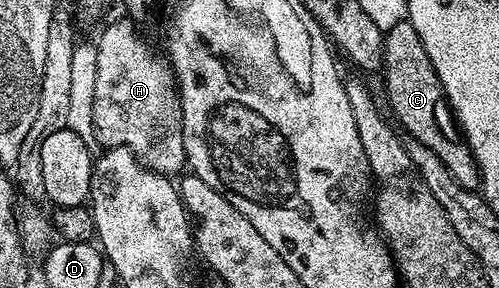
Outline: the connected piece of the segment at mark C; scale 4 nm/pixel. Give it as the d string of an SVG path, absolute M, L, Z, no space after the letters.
M409 18L385 29L380 75L386 87L386 100L390 103L389 115L396 121L397 127L409 139L428 146L428 150L432 150L432 154L436 154L436 158L448 166L448 174L452 174L460 186L477 189L482 183L482 171L474 161L466 139L462 137L462 129L450 110L450 104L440 86L440 78L436 78L436 70L432 70L432 62L424 51L424 42L420 42L420 34L416 34L416 26L412 26Z

